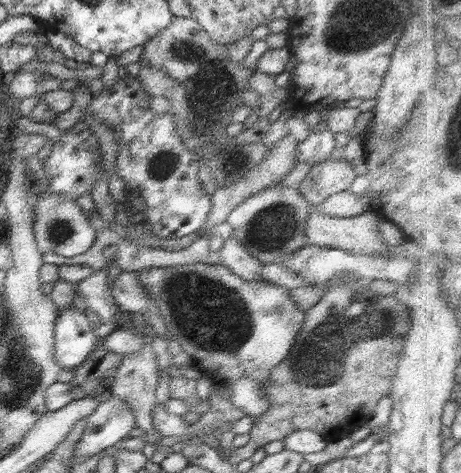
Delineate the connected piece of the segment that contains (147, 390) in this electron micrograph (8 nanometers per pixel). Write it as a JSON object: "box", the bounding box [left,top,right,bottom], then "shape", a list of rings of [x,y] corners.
{"box":[108,332,163,446],"shape":[[[136,332],[136,334],[140,334],[142,338],[144,338],[144,348],[141,353],[137,355],[127,355],[125,356],[122,364],[119,366],[117,373],[114,377],[114,384],[110,387],[110,391],[108,393],[109,396],[116,397],[119,401],[124,401],[127,403],[127,406],[133,410],[133,416],[135,416],[135,427],[141,428],[144,430],[144,437],[148,444],[156,446],[158,443],[161,442],[163,435],[153,427],[153,410],[155,407],[160,404],[159,400],[156,398],[156,388],[158,385],[158,379],[160,378],[158,362],[156,358],[156,352],[151,346],[152,338],[144,336],[141,333]]]}

